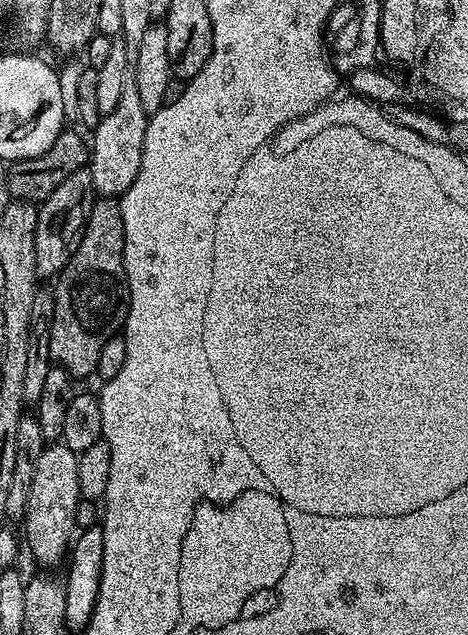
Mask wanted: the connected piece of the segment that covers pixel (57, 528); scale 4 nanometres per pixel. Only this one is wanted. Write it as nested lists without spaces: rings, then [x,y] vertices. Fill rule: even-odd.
[[[48,444],[33,468],[33,484],[29,488],[29,500],[21,519],[22,537],[25,546],[40,562],[40,567],[55,568],[68,557],[71,543],[77,534],[75,517],[79,503],[79,485],[77,484],[78,454],[62,444]]]

